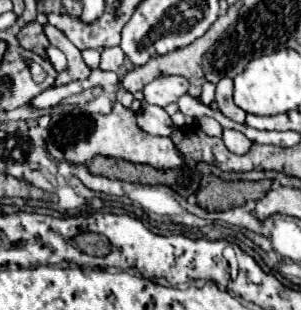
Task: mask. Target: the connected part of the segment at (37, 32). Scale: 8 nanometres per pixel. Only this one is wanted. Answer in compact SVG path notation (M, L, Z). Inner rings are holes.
M35 21L27 23L27 25L19 31L17 39L19 39L19 45L21 45L23 49L31 49L31 51L39 53L41 57L45 57L45 51L43 51L43 49L49 45L49 41L47 41L47 37L45 37L45 33L43 33L43 27L41 27L39 23L35 23Z

